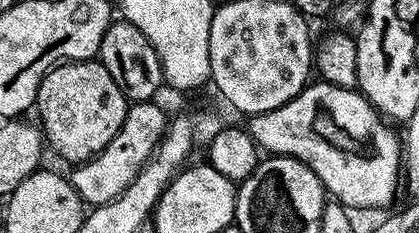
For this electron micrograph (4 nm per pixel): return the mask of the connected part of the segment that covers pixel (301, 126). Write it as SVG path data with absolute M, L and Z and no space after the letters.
M315 80L306 85L295 98L276 105L264 114L254 115L250 122L250 132L260 148L268 155L296 158L313 168L313 172L317 172L317 176L323 182L324 191L348 208L360 206L363 210L371 210L374 206L387 206L395 198L395 189L398 186L400 189L400 135L398 138L390 130L392 127L383 115L364 94L359 93L358 89L346 90L322 80Z

